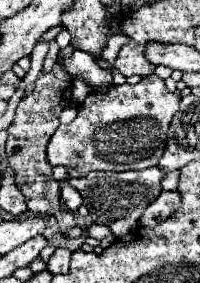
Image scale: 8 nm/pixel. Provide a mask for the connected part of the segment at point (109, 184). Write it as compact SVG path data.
M159 166L147 170L127 170L127 172L91 172L83 178L71 178L71 186L83 196L83 204L89 208L89 216L97 224L105 224L117 238L131 232L143 210L161 194L161 178L165 170Z

